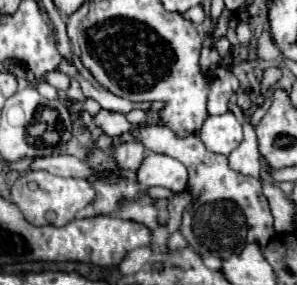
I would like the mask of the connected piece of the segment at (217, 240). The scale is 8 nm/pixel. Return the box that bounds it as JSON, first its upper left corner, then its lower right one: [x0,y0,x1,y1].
[92,109,274,259]

